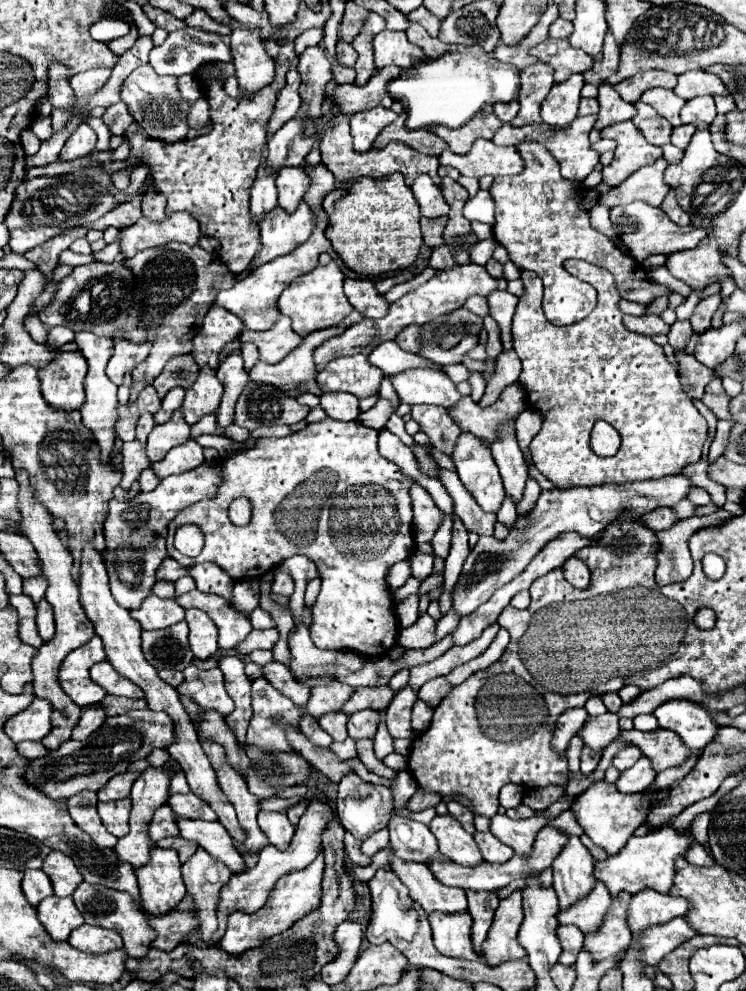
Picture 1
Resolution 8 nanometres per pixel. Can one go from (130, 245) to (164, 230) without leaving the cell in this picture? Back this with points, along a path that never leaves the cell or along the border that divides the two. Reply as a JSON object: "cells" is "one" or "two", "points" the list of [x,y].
{"cells":"one","points":[[143,235]]}

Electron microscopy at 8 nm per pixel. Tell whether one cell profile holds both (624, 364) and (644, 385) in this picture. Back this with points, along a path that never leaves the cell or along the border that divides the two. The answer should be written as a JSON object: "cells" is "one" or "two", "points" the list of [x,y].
{"cells":"one","points":[[621,384]]}

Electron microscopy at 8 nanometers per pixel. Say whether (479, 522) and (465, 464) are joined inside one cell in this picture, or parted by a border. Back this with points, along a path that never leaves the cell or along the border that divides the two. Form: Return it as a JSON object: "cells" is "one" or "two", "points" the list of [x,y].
{"cells":"two","points":[[454,469],[460,477],[463,487],[472,494],[478,506],[484,512],[497,513]]}

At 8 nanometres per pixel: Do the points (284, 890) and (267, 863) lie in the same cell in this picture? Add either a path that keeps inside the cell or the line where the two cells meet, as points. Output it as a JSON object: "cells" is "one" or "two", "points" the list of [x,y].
{"cells":"two","points":[[234,912],[256,913],[258,910],[261,910],[266,904],[272,888],[284,874],[305,868],[316,859],[317,853],[320,853],[322,850]]}

